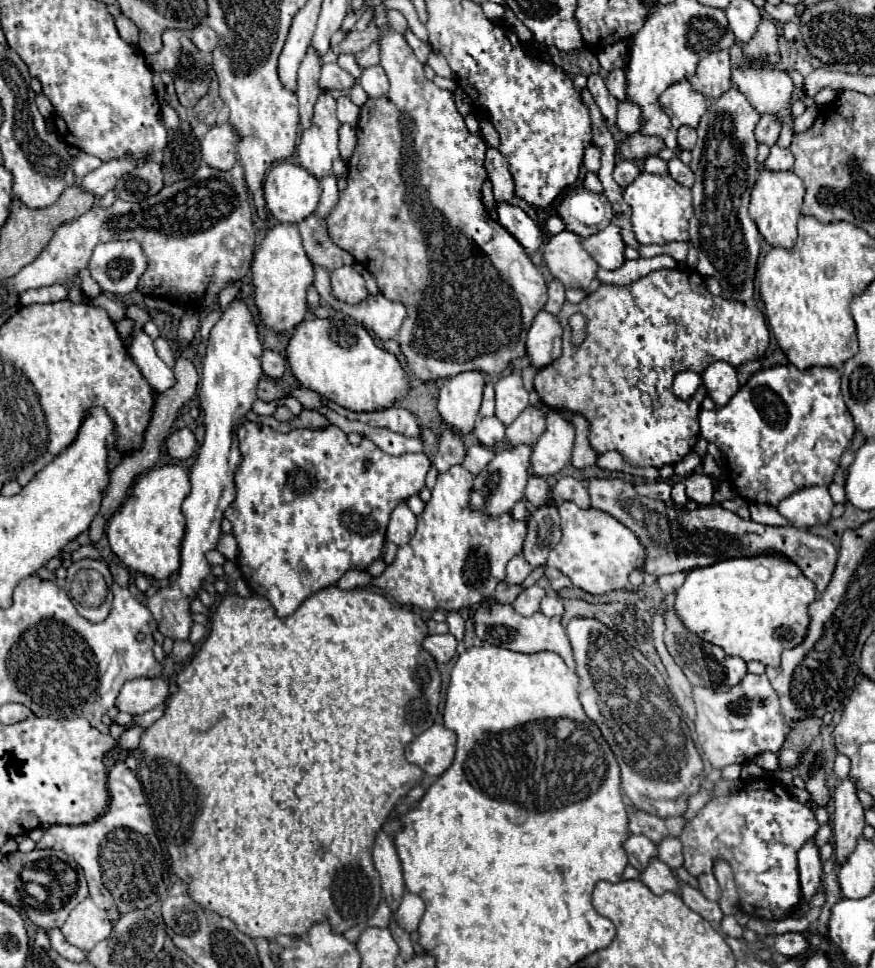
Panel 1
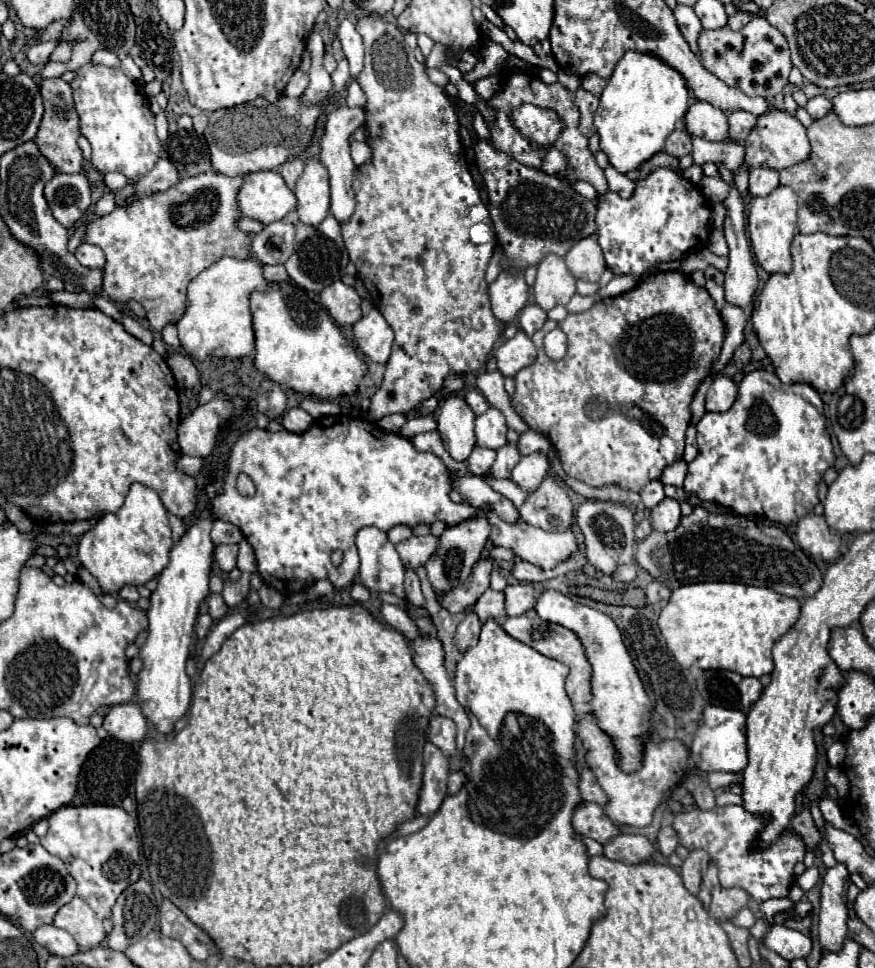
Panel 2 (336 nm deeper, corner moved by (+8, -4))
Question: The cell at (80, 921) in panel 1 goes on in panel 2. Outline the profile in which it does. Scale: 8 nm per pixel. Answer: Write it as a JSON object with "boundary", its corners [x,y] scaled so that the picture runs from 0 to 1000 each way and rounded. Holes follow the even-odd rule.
{"boundary":[[[83,927],[77,935],[65,941],[61,956],[81,964],[93,980],[111,978],[120,970],[115,949],[111,949],[104,937],[90,927]]]}

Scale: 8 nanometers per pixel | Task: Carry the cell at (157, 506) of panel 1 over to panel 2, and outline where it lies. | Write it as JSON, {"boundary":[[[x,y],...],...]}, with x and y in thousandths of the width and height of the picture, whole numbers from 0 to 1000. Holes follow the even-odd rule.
{"boundary":[[[152,499],[141,524],[115,534],[111,542],[90,557],[88,575],[90,582],[113,600],[115,611],[125,615],[136,613],[143,604],[166,604],[182,594],[193,582],[195,565],[195,544],[182,511],[161,499]]]}

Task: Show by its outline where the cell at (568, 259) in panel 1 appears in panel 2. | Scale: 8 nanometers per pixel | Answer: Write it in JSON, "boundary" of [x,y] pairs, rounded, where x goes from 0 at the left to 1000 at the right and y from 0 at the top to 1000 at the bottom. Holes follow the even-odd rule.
{"boundary":[[[625,263],[614,276],[614,288],[609,294],[611,313],[627,321],[634,315],[648,315],[657,305],[657,288],[650,284],[643,265]]]}

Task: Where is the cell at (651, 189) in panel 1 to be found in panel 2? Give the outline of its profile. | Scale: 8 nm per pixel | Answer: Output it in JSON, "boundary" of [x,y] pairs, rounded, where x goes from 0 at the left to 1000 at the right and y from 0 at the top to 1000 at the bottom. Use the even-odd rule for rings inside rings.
{"boundary":[[[751,175],[742,183],[728,187],[726,199],[719,206],[710,206],[705,199],[694,197],[682,204],[682,245],[689,257],[694,276],[701,284],[723,284],[730,286],[744,276],[783,265],[792,257],[803,257],[810,251],[810,226],[813,210],[803,204],[801,195],[790,187],[781,185],[767,175]]]}

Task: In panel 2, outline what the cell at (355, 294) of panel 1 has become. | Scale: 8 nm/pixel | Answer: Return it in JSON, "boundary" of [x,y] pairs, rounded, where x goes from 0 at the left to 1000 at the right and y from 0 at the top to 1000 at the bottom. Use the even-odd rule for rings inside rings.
{"boundary":[[[390,290],[378,292],[367,301],[367,313],[390,338],[401,338],[413,330],[413,307],[403,296]]]}

